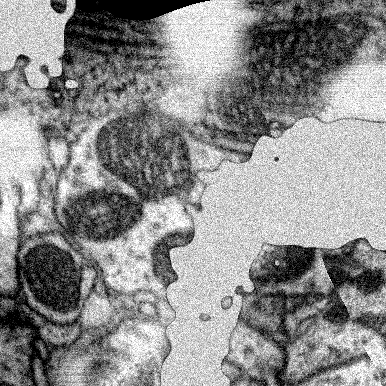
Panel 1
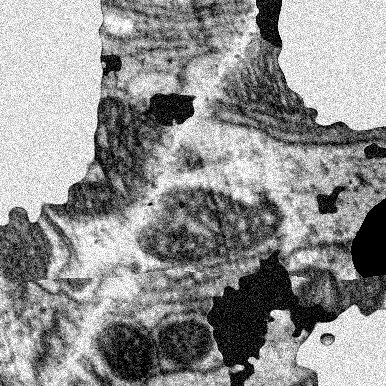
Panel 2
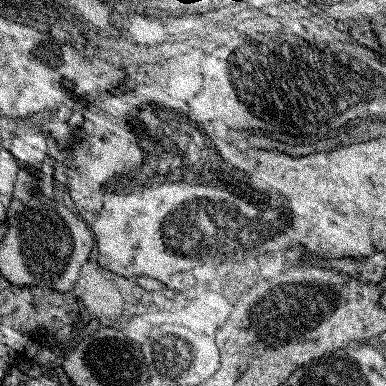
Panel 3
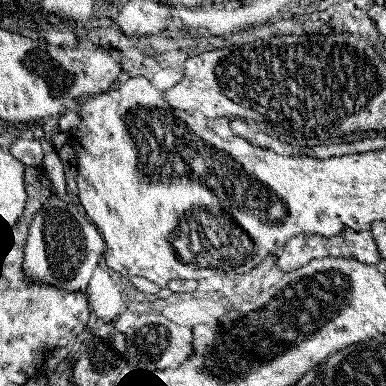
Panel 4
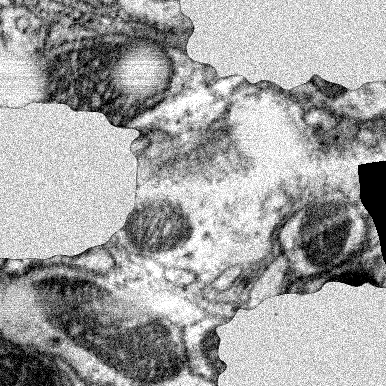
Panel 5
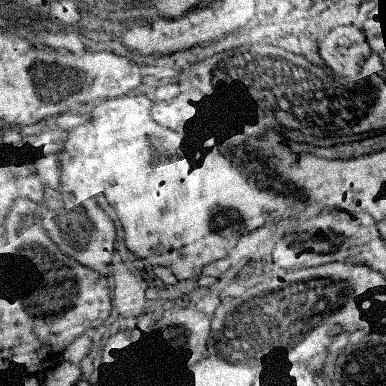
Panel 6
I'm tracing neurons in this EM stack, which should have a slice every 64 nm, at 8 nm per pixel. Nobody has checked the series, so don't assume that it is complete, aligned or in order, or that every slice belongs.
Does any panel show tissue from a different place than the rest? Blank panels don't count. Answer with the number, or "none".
none

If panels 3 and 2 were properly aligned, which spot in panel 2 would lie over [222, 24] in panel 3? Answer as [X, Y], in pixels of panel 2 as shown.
[206, 34]

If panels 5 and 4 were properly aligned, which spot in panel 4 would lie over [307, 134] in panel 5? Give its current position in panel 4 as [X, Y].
[87, 131]

